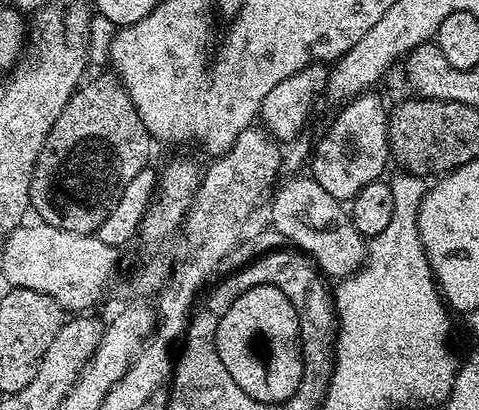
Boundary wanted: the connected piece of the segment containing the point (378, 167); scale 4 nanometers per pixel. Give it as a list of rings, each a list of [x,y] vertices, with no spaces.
[[[369,90],[362,96],[356,96],[339,109],[340,112],[328,124],[328,129],[321,134],[320,140],[315,141],[310,161],[310,175],[312,179],[326,190],[334,199],[341,202],[350,202],[362,190],[362,186],[370,186],[370,182],[381,179],[385,175],[384,167],[390,164],[388,150],[388,114],[389,109],[384,108],[382,101],[376,97],[375,91]]]

